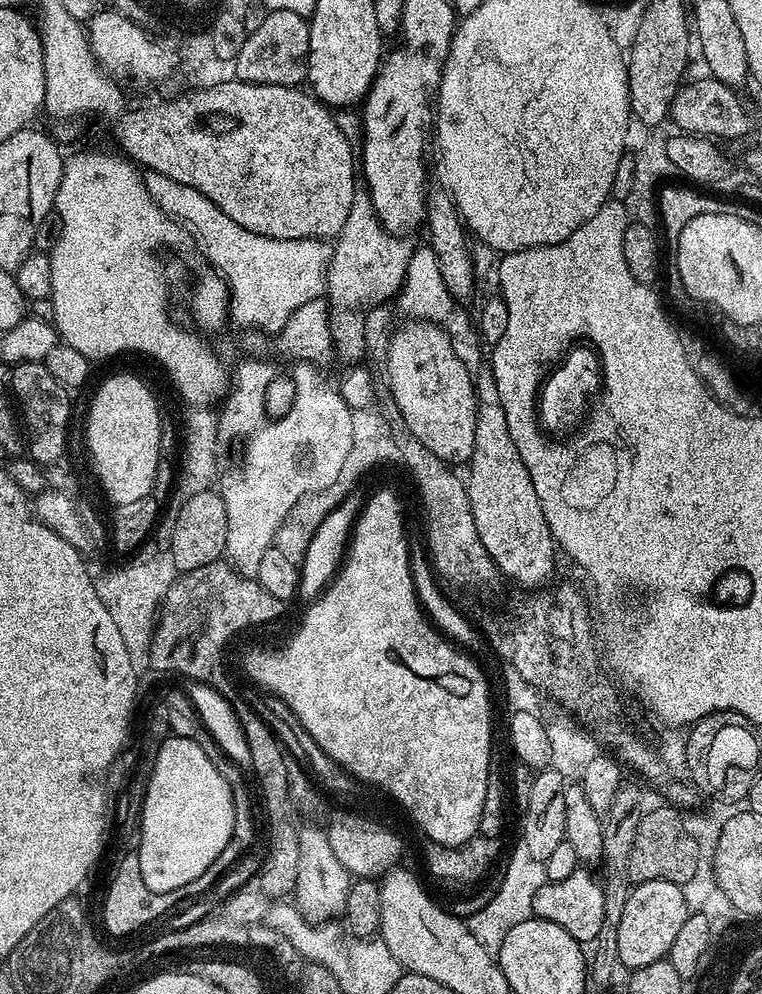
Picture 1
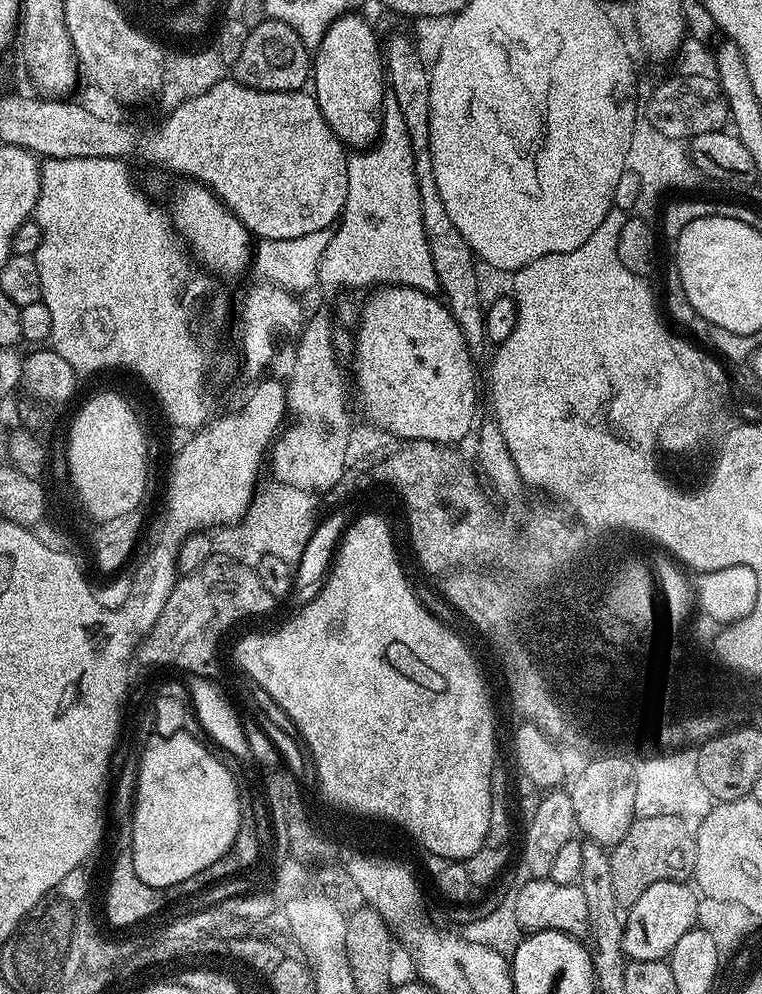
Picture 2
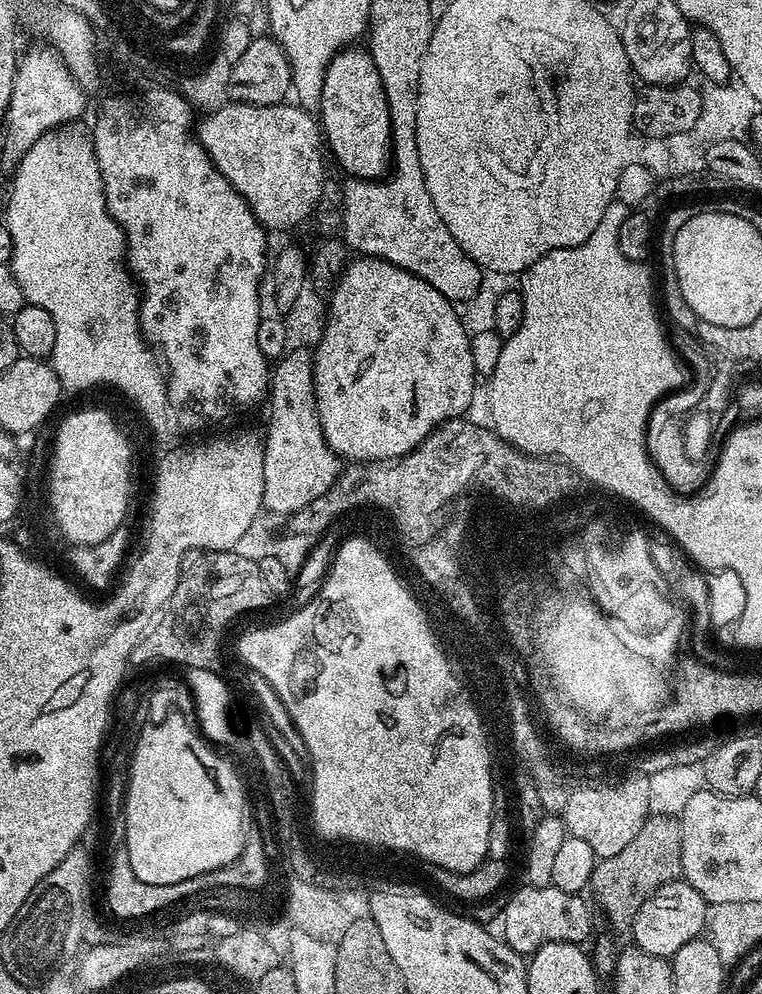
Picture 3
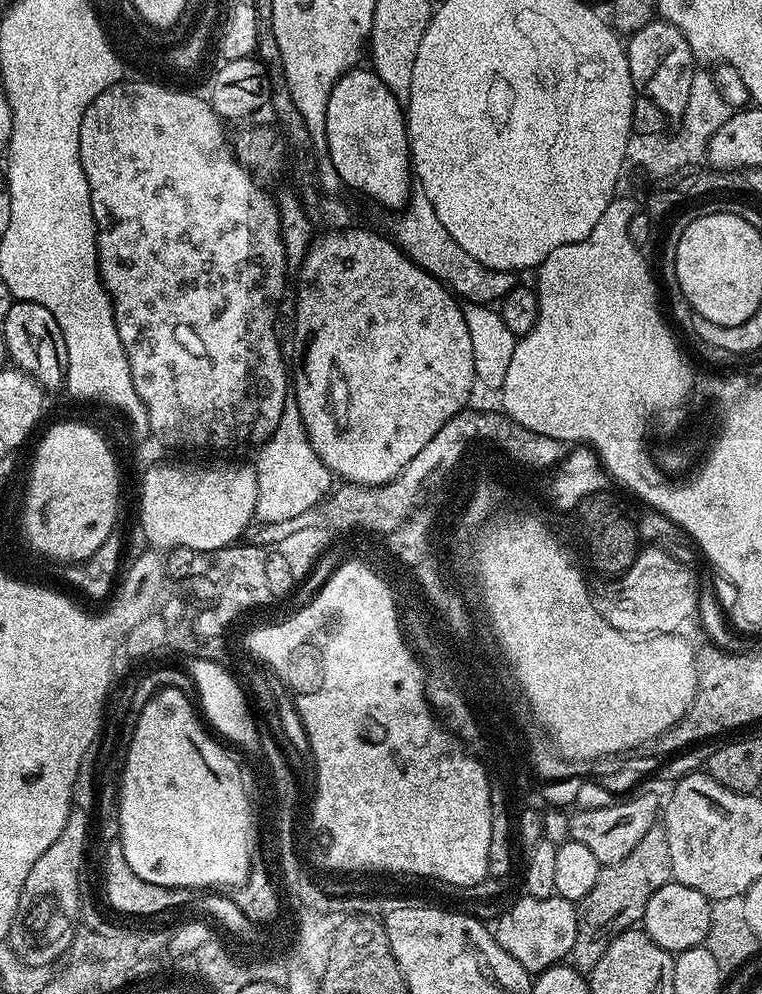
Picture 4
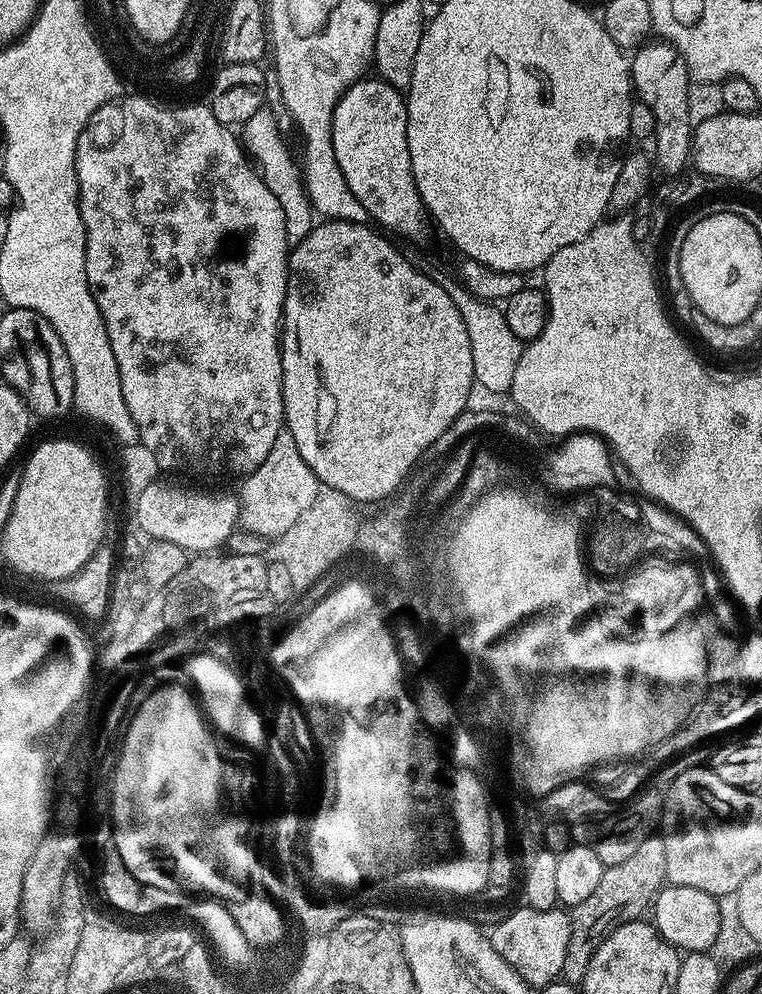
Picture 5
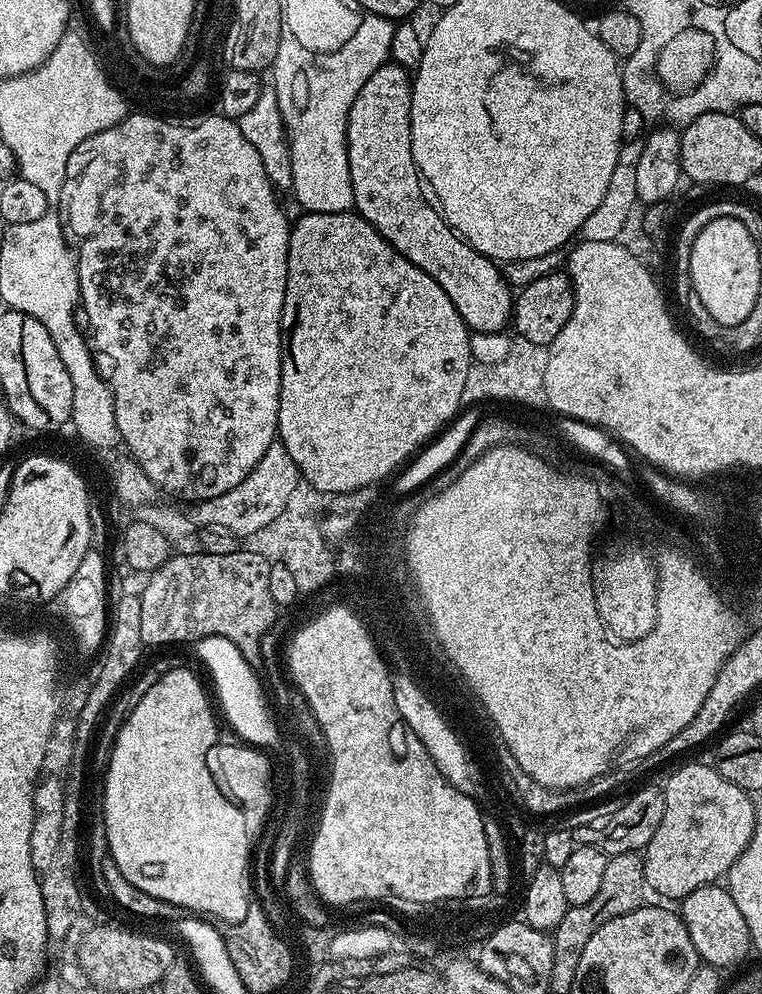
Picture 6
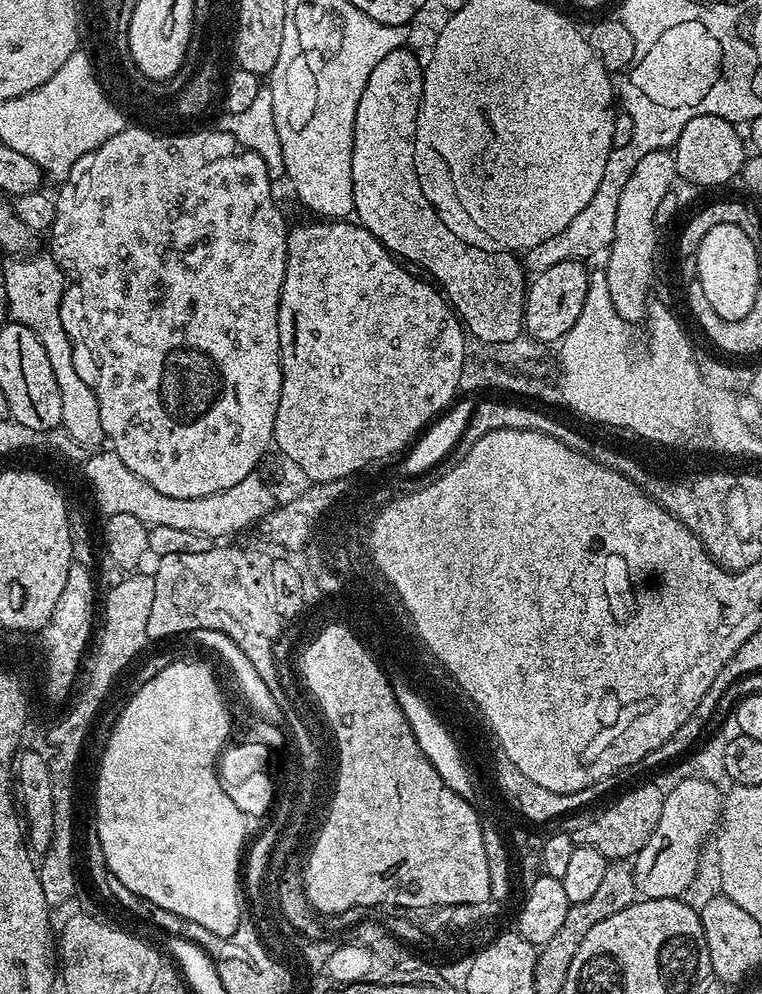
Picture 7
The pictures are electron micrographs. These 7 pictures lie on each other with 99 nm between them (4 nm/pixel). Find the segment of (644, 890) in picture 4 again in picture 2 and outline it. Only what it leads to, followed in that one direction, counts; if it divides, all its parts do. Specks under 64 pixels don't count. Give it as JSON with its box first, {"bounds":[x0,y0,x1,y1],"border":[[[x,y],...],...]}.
{"bounds":[610,816,696,906],"border":[[[679,816],[642,817],[633,820],[630,830],[626,830],[626,838],[611,849],[610,857],[613,870],[614,894],[619,903],[630,906],[642,895],[642,890],[654,886],[654,882],[667,880],[687,881],[696,870],[696,837],[689,825]]]}

